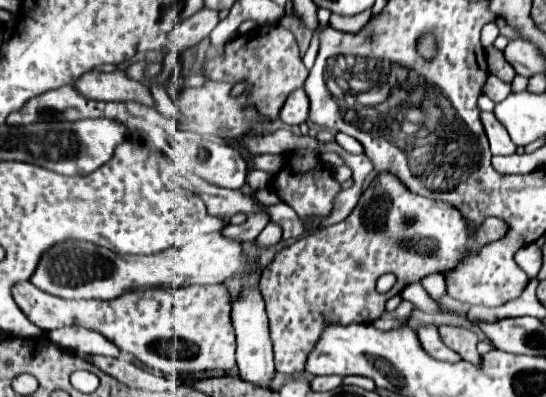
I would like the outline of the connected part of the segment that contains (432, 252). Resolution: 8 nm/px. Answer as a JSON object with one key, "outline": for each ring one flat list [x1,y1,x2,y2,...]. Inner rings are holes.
{"outline":[[379,172,379,176,371,182,369,190,359,198,353,212,339,224,315,230,291,246,277,252,273,262,261,274,261,292,267,302,267,314,271,324,271,340,275,344,275,368,281,374,301,374,305,372,305,362,309,350,317,344,321,330,325,324,365,324,377,320,385,312,385,302,399,294,405,286,413,282,421,282,427,274,445,274,457,266,457,262,469,252,477,250,483,244,499,240,507,232,505,222,497,218,489,218,483,226,473,232,467,228,465,218,447,202,421,198,409,192,397,178,389,172],[381,274,395,274,395,286,381,294,375,284]]}

